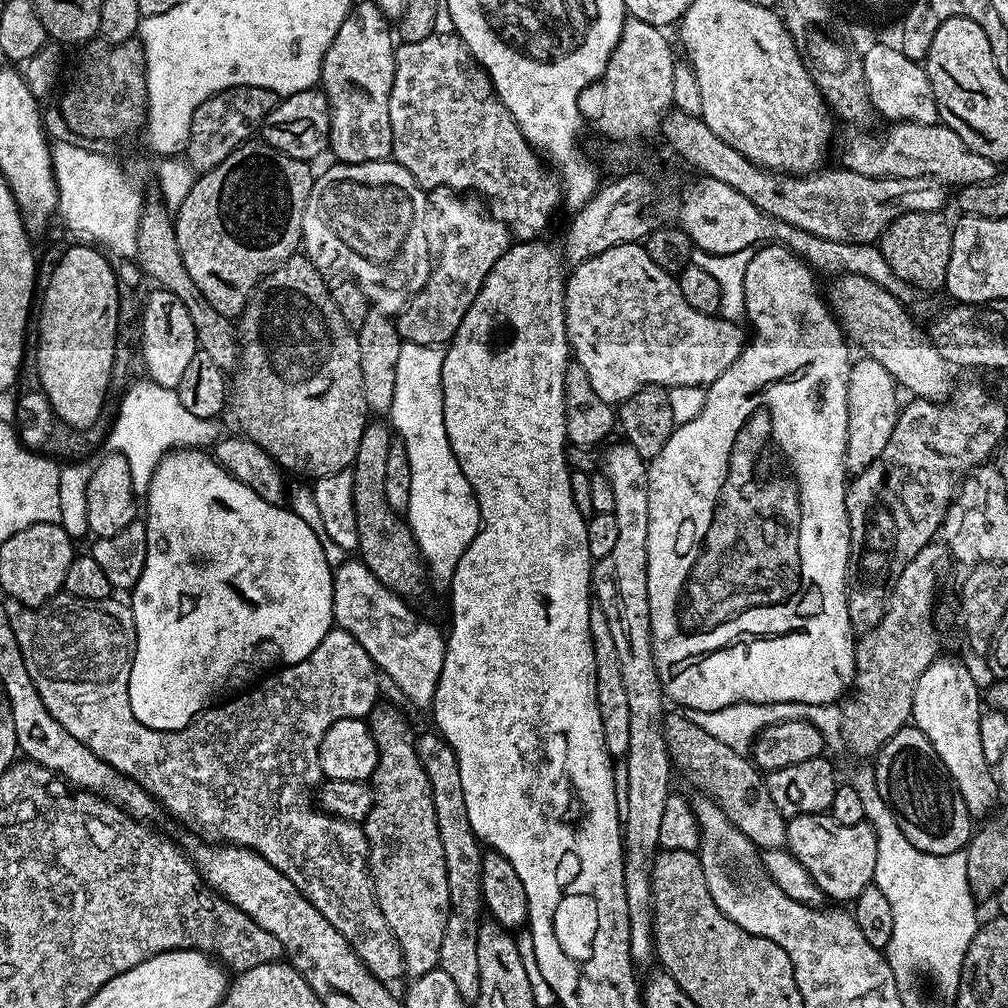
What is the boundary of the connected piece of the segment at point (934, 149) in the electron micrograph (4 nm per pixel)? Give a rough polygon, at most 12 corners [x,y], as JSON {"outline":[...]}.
{"outline":[[945,124],[856,130],[839,163],[867,176],[988,183],[998,168]]}

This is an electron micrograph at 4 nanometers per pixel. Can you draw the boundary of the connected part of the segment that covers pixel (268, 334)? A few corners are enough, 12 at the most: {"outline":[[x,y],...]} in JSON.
{"outline":[[303,254],[238,317],[239,431],[285,473],[351,468],[358,335]]}

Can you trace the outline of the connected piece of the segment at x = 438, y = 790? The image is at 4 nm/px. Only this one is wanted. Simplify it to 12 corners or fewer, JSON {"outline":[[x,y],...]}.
{"outline":[[417,735],[446,855],[450,910],[438,966],[475,1002],[483,849],[456,752]]}

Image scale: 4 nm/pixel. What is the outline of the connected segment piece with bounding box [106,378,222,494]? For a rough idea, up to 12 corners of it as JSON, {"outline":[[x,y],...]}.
{"outline":[[141,378],[120,400],[107,447],[147,493],[158,462],[208,450],[216,420],[197,418],[175,388]]}

